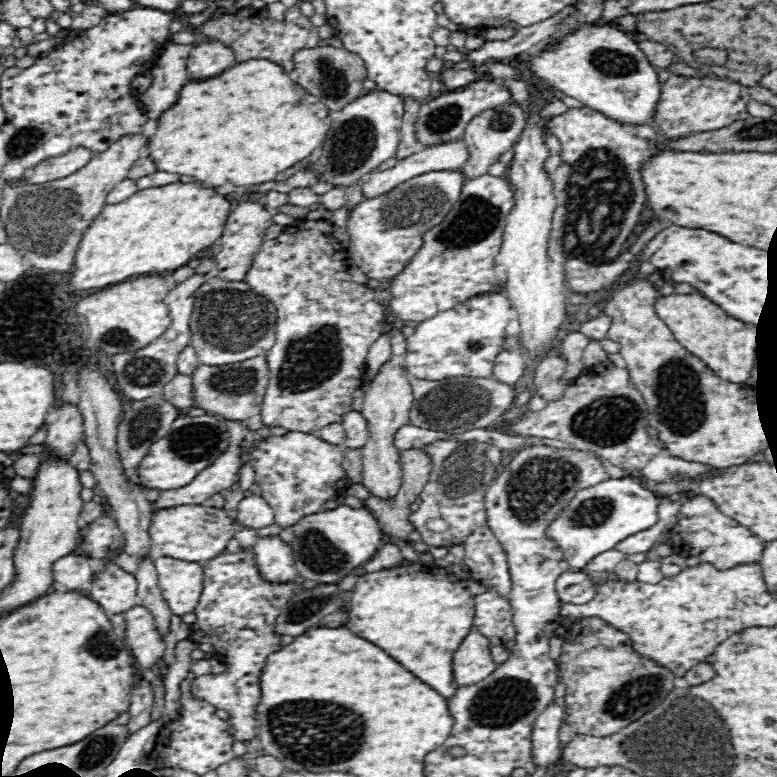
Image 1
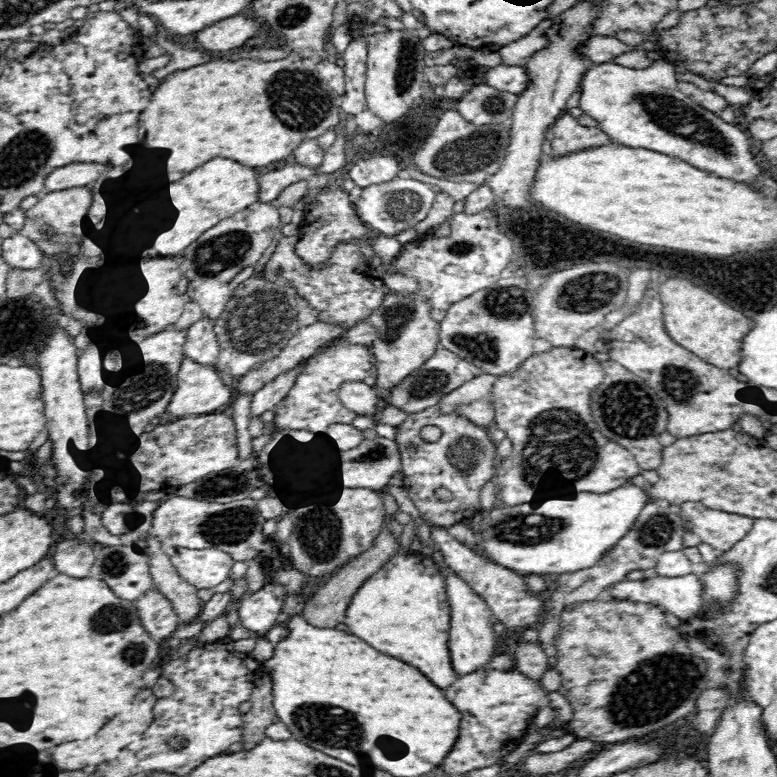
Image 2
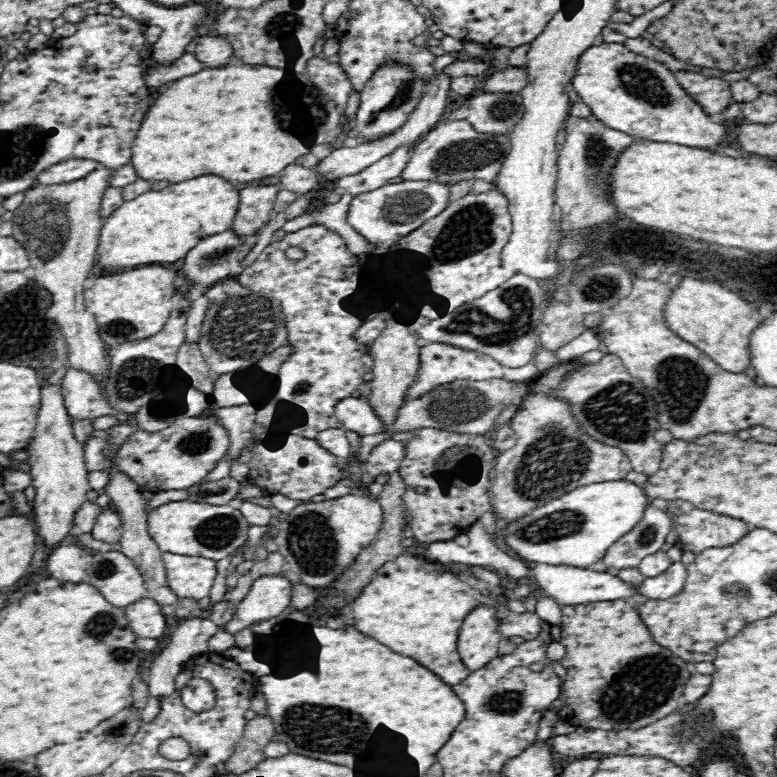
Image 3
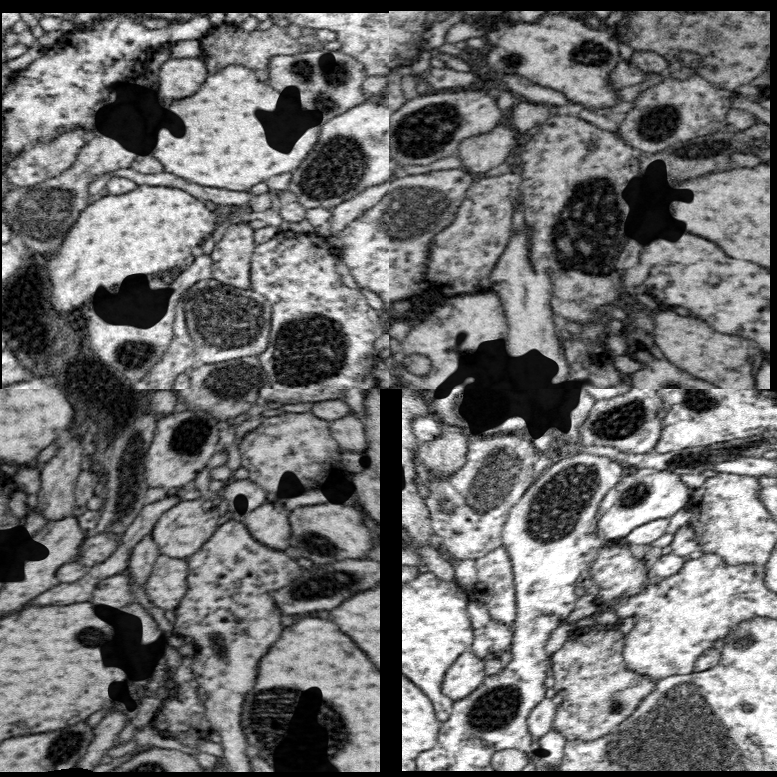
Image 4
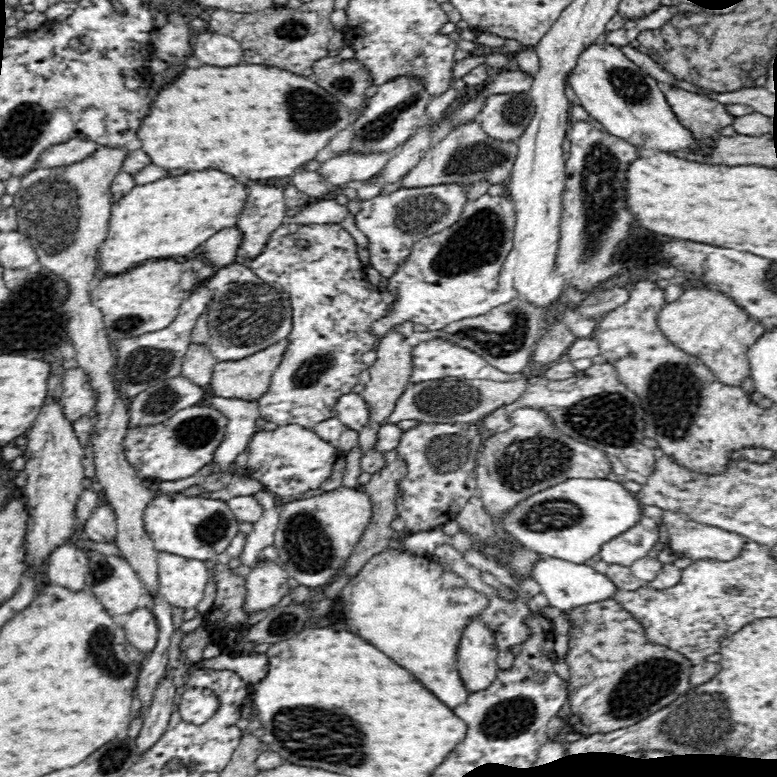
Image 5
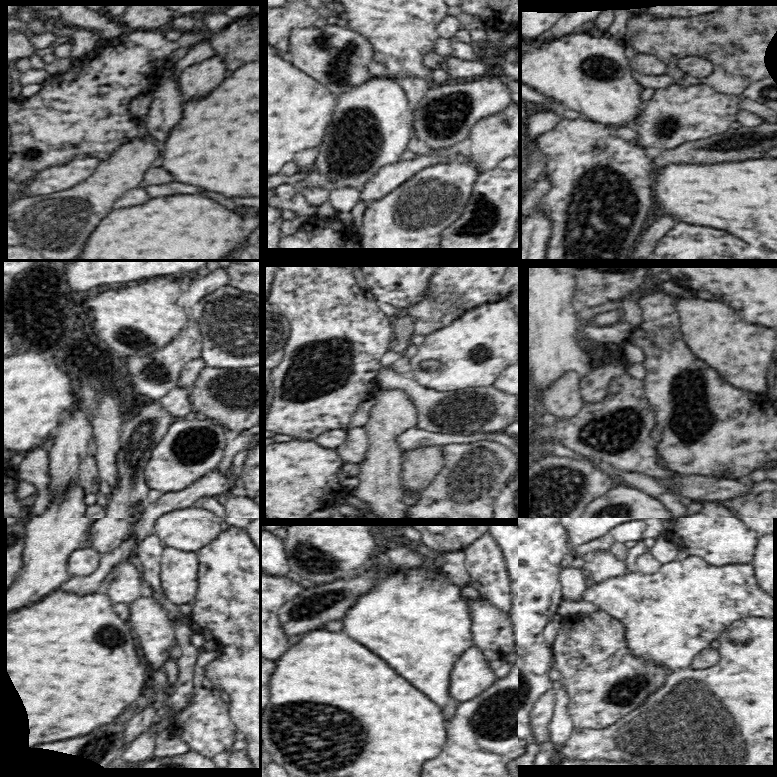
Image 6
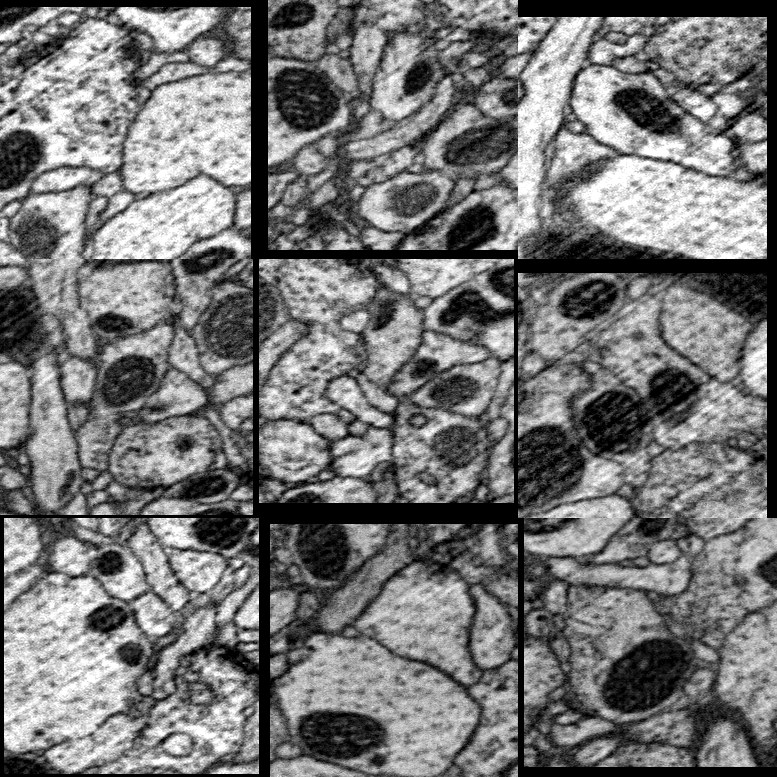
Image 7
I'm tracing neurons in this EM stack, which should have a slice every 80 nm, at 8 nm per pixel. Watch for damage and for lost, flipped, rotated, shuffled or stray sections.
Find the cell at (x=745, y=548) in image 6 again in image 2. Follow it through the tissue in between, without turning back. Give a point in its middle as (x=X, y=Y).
(x=722, y=530)

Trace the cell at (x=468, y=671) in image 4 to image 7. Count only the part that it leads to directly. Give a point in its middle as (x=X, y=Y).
(x=493, y=638)

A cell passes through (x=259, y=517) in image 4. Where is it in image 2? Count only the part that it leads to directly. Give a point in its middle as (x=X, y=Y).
(x=259, y=612)

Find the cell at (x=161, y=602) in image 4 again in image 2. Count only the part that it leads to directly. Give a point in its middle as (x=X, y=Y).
(x=205, y=569)

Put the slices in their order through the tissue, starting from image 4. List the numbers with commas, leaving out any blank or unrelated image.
4, 6, 1, 5, 3, 7, 2

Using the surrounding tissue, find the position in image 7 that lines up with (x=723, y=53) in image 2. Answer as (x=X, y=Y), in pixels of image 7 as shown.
(x=709, y=56)

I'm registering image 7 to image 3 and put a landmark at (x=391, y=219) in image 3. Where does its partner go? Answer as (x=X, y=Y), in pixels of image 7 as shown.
(x=400, y=210)

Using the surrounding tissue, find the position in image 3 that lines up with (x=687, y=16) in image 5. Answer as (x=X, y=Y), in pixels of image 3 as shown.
(x=698, y=0)

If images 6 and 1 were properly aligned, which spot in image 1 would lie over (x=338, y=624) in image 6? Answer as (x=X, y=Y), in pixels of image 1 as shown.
(x=340, y=621)

